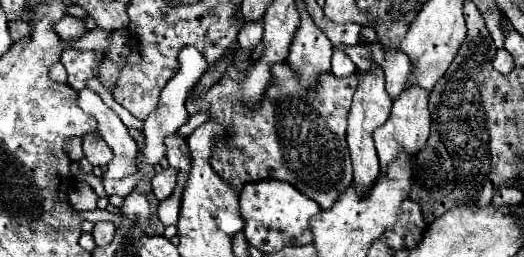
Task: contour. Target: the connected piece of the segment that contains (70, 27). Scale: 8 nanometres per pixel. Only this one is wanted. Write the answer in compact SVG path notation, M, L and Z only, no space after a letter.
M64 16L62 20L54 22L54 28L56 28L56 34L62 40L76 40L76 38L80 38L86 32L84 20L74 18L74 16Z

